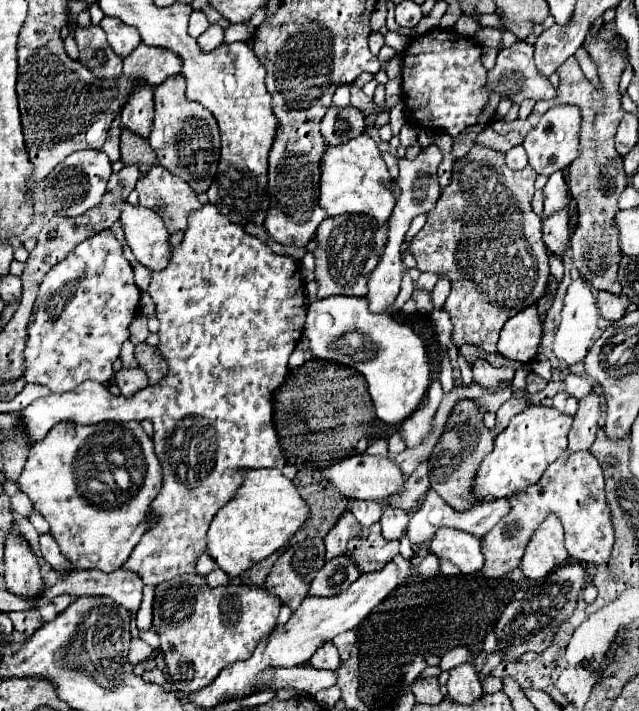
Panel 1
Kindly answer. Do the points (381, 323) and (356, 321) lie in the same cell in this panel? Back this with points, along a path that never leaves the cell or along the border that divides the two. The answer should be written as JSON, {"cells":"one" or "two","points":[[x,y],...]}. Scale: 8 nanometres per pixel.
{"cells":"one","points":[[368,320]]}

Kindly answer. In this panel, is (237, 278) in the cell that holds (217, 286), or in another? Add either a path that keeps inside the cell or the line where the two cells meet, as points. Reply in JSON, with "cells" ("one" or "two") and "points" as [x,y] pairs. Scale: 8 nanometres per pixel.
{"cells":"one","points":[[229,288]]}

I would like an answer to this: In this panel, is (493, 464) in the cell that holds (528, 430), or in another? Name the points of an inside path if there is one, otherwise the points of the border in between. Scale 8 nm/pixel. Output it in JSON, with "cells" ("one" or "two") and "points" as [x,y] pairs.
{"cells":"one","points":[[494,465]]}

